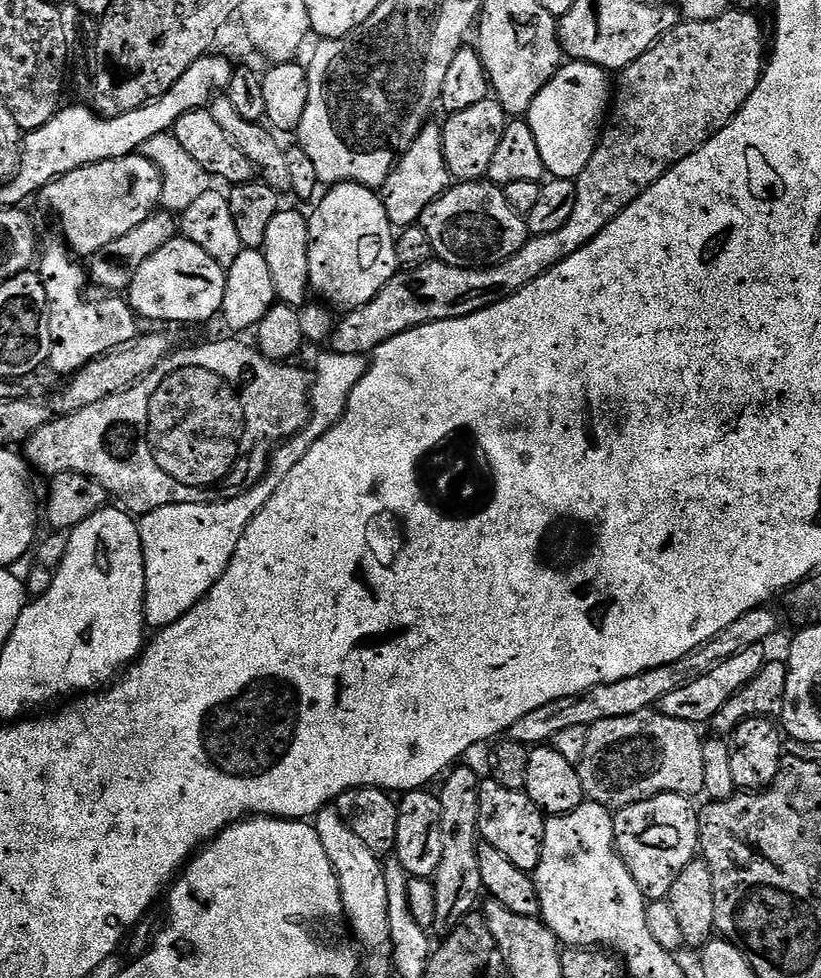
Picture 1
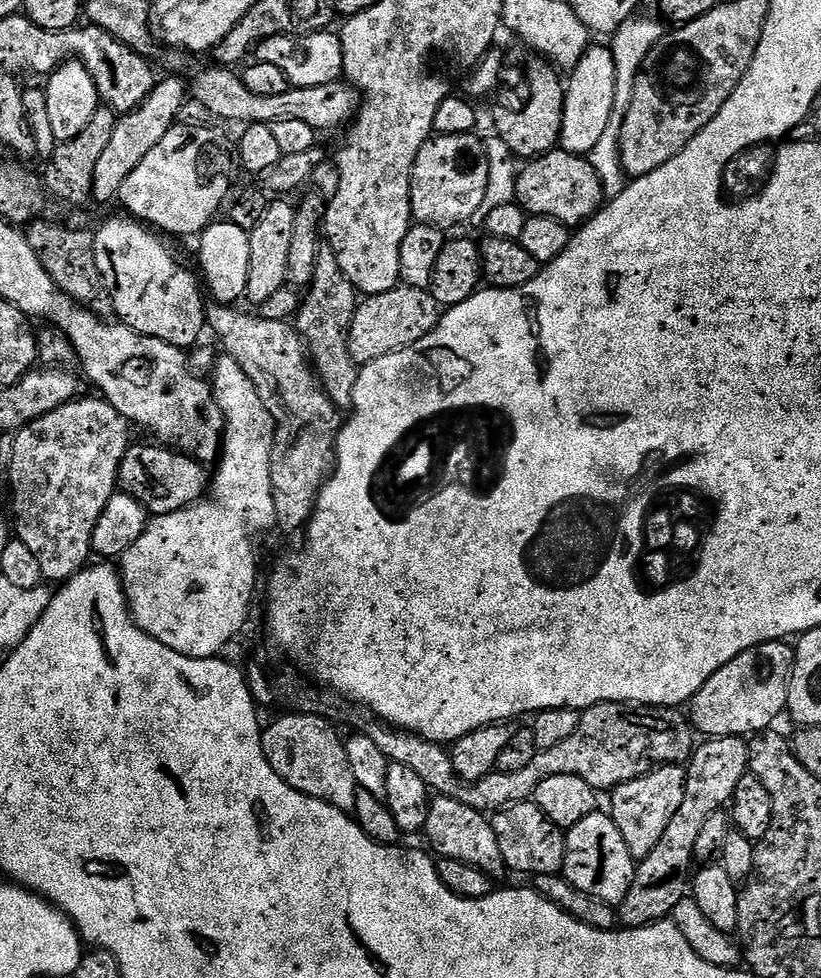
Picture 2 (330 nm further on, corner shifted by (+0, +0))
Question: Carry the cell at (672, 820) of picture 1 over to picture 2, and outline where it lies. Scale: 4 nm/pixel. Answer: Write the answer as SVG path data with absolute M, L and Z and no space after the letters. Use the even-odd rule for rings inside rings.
M680 766L656 768L647 776L618 786L611 793L610 815L618 826L622 834L622 842L626 842L633 860L637 862L644 860L646 854L650 854L650 850L658 846L658 838L666 834L666 826L670 826L670 818L674 818L674 814L678 814L678 806L682 806L685 775L685 769Z

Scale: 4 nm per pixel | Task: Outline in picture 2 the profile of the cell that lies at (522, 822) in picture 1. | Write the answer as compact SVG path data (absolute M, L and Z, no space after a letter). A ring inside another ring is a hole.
M534 802L515 804L491 817L494 834L498 834L498 846L502 850L505 869L525 872L528 878L550 874L555 876L564 870L565 833L550 822L546 814Z

